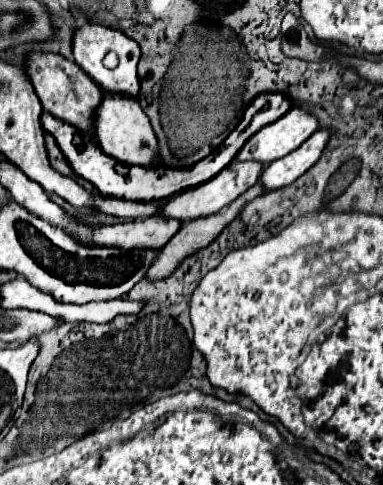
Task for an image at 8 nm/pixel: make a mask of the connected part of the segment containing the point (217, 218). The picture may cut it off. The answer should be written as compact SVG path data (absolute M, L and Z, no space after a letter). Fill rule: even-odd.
M254 184L246 194L242 194L238 200L234 200L222 212L212 214L210 218L198 218L198 220L188 222L184 226L184 230L180 228L174 234L174 238L168 240L168 244L158 250L158 256L148 270L148 278L150 280L166 278L168 270L172 270L172 266L176 266L176 262L180 262L180 258L186 258L188 254L192 254L192 250L196 250L196 246L206 246L206 242L210 242L220 232L220 228L224 228L226 222L230 222L240 212L240 206L244 206L244 202L250 202L252 198L256 198L260 194L264 194L264 190L260 190L260 184L258 184L258 188Z

